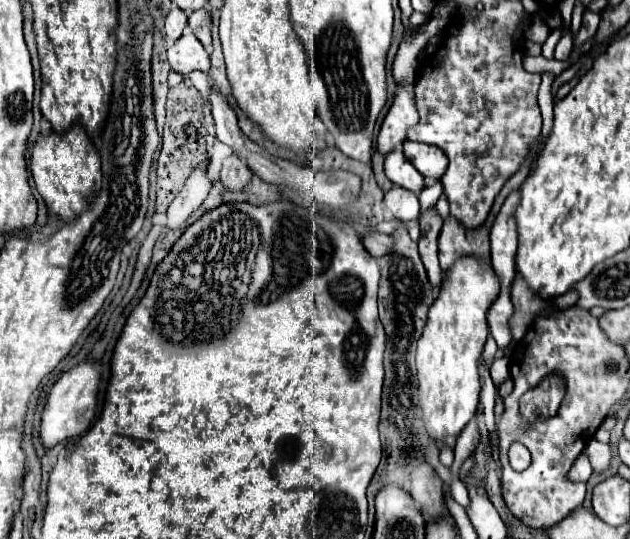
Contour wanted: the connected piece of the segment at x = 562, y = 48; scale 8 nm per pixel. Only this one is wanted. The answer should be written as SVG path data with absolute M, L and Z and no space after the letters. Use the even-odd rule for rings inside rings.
M567 30L555 48L555 60L567 60L571 50L573 50L573 40L571 40L571 32Z

